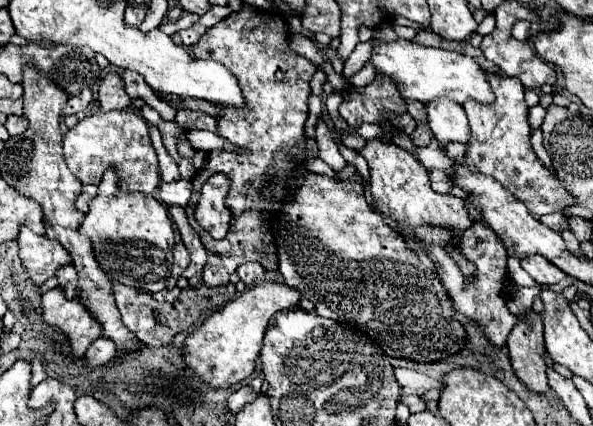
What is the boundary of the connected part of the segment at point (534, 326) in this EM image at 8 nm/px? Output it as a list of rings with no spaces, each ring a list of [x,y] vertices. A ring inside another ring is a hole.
[[[530,310],[520,316],[520,322],[526,324],[516,324],[506,342],[512,370],[528,390],[548,394],[550,386],[546,380],[546,362],[542,356],[544,354],[542,316]]]

